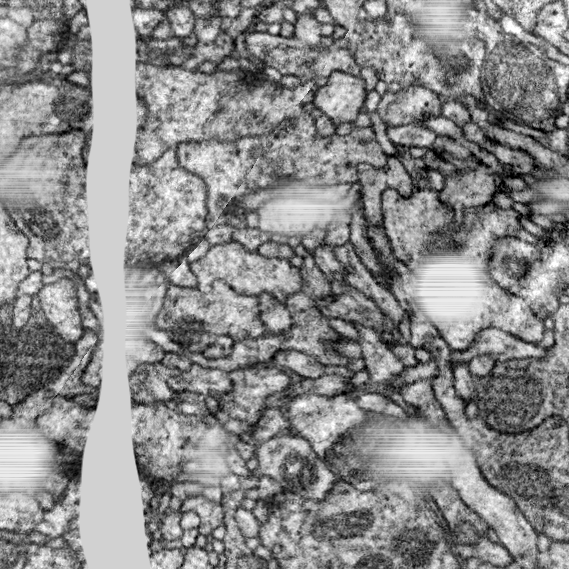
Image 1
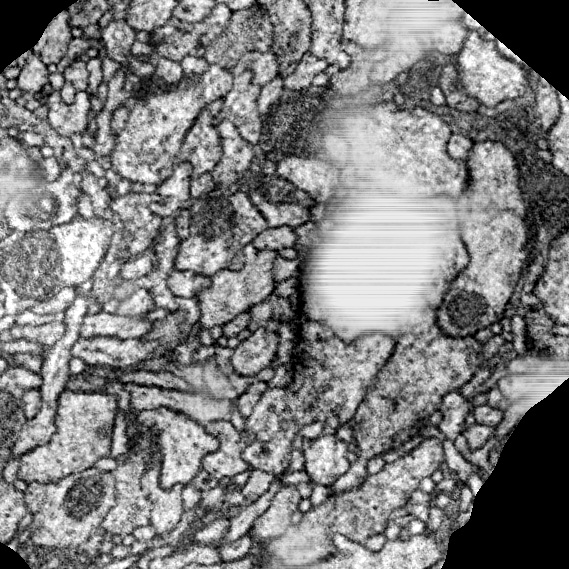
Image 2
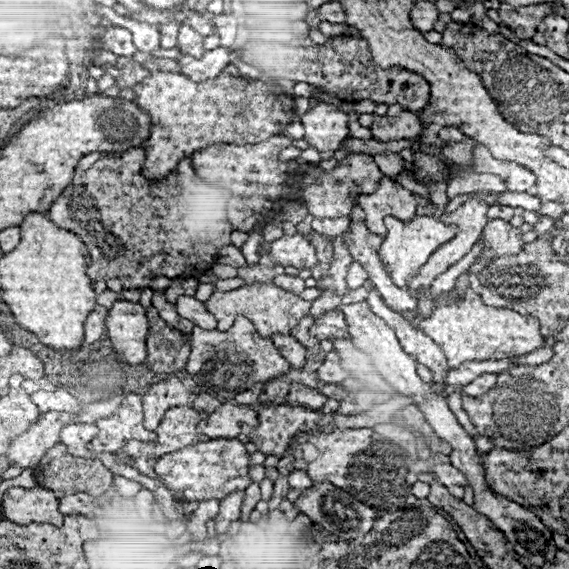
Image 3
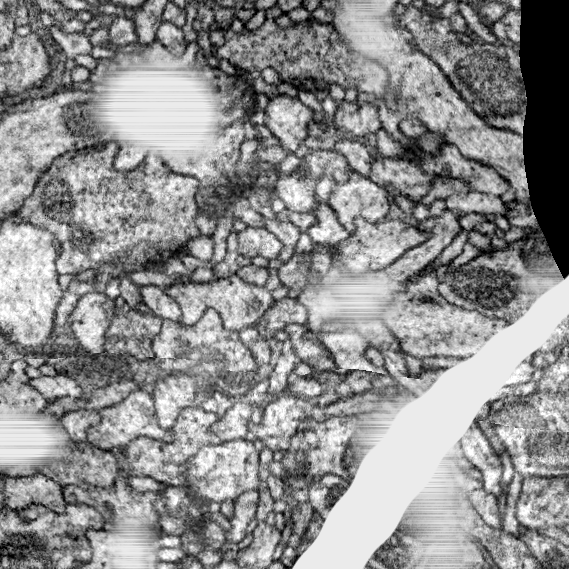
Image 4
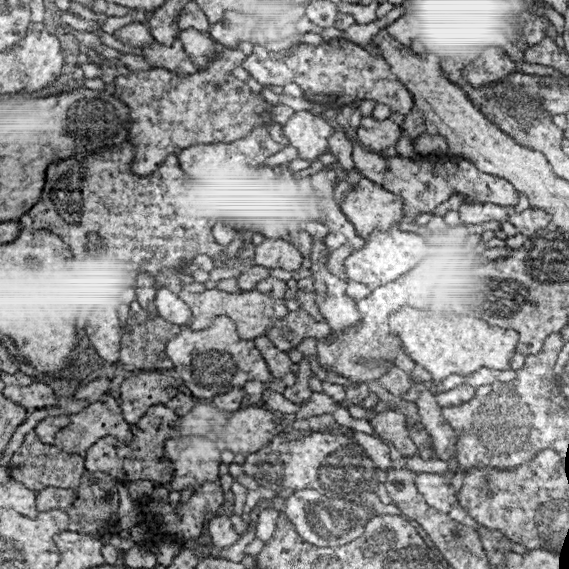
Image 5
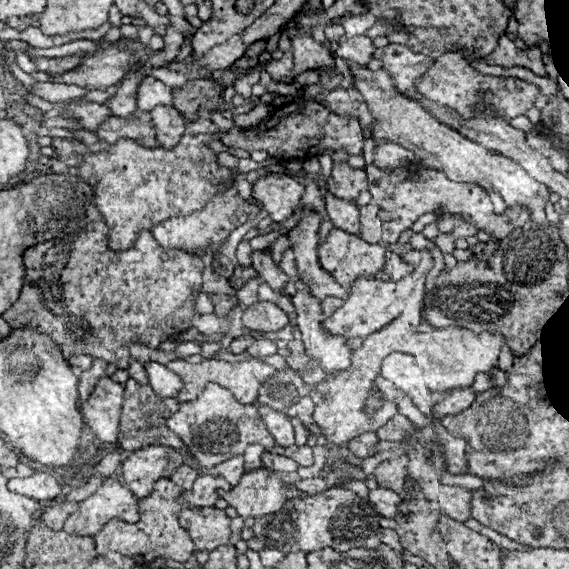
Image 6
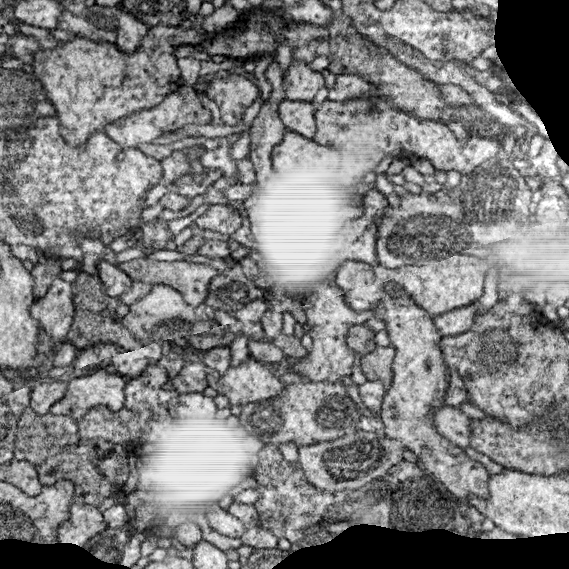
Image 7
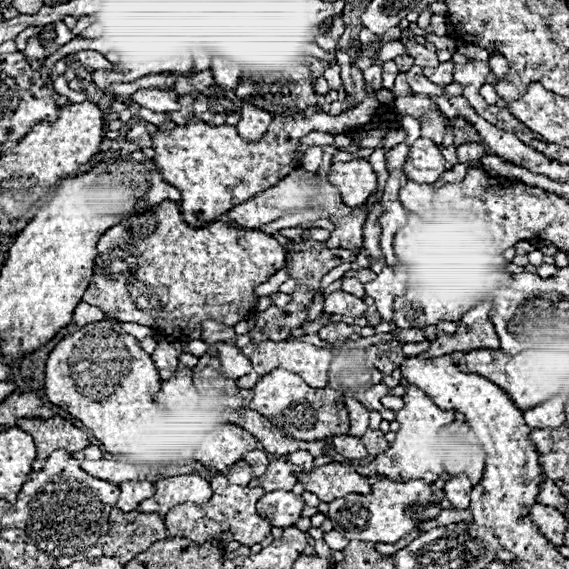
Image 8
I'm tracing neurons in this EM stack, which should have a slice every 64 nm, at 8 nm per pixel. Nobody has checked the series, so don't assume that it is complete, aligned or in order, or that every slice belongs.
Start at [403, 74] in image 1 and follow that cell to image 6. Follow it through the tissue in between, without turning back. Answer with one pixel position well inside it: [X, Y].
[300, 130]

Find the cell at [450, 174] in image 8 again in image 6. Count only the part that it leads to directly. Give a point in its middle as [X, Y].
[388, 157]

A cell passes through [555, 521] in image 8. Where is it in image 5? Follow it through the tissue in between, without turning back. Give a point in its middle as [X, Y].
[440, 496]

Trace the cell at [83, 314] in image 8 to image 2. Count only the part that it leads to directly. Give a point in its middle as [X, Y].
[459, 147]

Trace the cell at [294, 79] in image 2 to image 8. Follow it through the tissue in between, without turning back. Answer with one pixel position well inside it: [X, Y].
[112, 470]

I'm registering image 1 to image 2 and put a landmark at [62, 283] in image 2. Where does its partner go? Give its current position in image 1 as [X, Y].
[364, 413]

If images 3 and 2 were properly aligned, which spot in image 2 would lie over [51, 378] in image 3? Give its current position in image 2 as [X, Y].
[325, 85]

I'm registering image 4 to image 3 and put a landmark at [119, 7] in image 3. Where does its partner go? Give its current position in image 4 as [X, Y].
[98, 2]

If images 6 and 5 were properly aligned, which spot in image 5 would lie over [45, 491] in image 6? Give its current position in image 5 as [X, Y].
[39, 403]

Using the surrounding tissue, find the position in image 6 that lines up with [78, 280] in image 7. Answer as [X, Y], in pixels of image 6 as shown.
[124, 382]

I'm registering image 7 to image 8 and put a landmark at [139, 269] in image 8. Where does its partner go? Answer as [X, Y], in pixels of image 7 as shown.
[15, 186]

